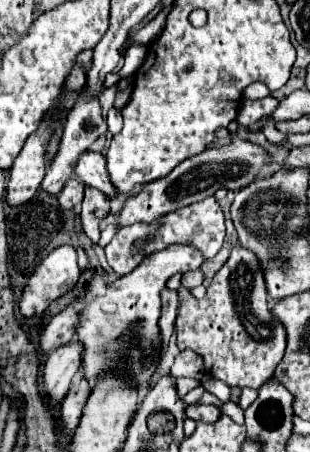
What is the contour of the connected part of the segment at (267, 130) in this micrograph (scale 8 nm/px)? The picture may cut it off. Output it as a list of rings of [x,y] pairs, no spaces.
[[[262,116],[262,132],[264,136],[270,140],[270,142],[276,142],[276,144],[282,144],[284,142],[284,134],[276,130],[276,122],[272,116]]]

